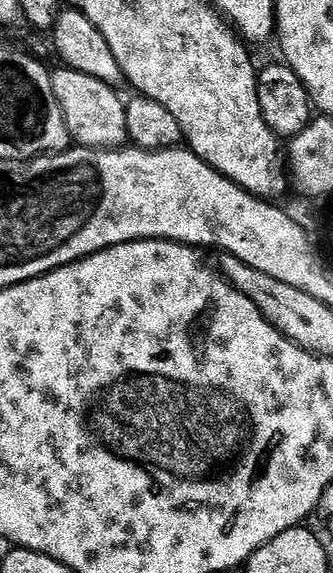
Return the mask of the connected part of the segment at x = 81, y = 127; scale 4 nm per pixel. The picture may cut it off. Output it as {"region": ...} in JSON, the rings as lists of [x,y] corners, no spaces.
{"region":[[[66,66],[54,69],[51,81],[53,94],[65,118],[65,126],[76,145],[84,148],[122,148],[128,143],[125,126],[127,106],[124,97],[119,97],[112,85]]]}

